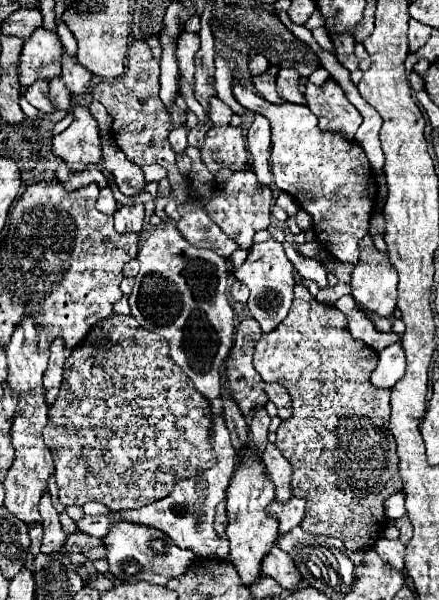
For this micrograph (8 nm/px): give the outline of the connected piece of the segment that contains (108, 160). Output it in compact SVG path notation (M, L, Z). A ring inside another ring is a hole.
M101 137L103 141L103 165L109 169L117 181L117 187L123 195L135 197L143 193L145 187L145 177L139 165L131 163L123 151L115 143L105 143L109 137Z

